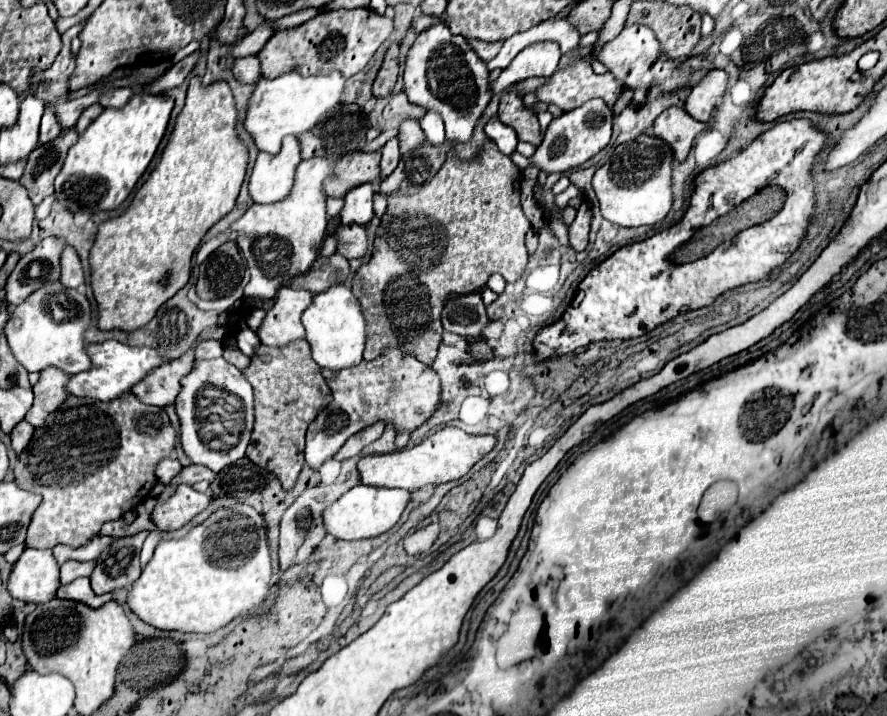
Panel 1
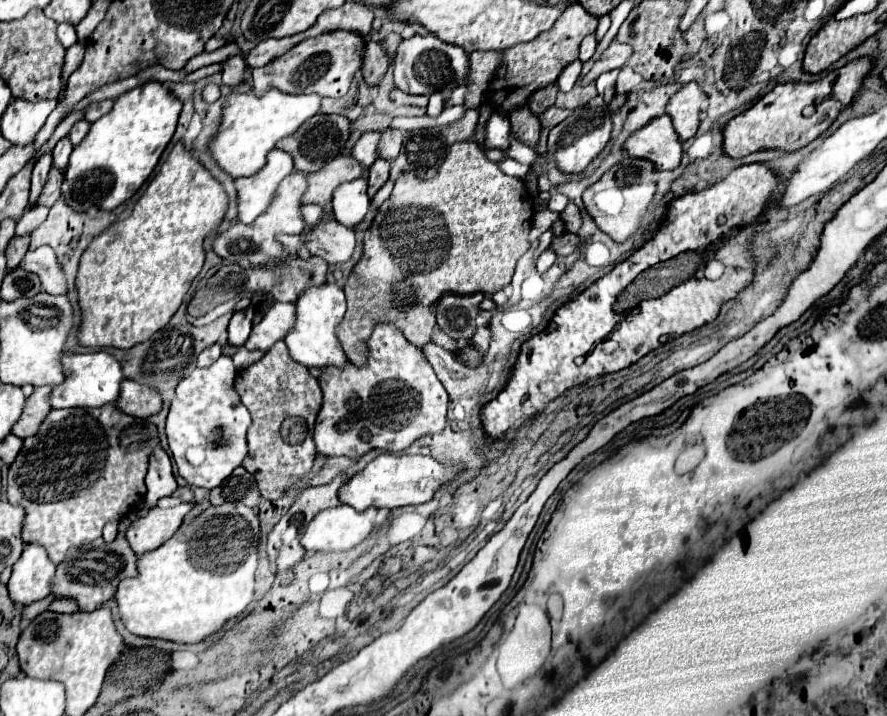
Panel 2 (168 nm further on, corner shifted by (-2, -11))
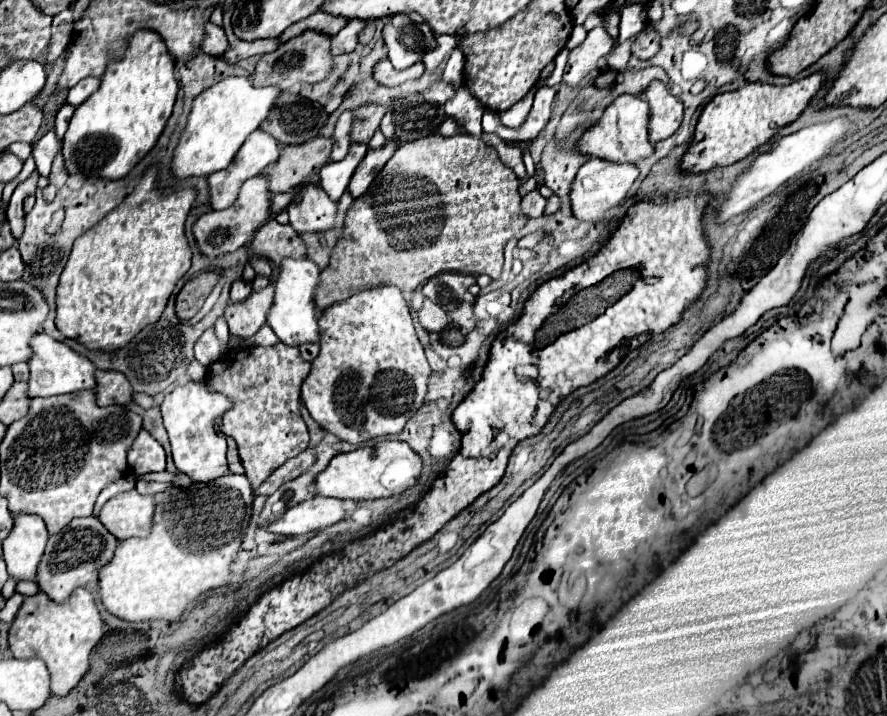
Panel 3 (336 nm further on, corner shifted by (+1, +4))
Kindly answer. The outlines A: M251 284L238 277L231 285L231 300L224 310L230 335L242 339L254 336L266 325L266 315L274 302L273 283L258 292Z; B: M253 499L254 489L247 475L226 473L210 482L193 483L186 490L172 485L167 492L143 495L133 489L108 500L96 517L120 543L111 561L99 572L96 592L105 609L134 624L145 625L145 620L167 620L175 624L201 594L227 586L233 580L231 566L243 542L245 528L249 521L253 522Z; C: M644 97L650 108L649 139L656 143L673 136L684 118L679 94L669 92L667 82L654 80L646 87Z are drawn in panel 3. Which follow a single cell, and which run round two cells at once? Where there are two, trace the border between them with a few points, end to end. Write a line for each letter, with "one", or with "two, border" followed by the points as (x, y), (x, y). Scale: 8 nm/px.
A: two, border (253, 290), (244, 300), (239, 302), (230, 301)
B: two, border (154, 495), (155, 508), (152, 526), (148, 534), (120, 541)
C: one

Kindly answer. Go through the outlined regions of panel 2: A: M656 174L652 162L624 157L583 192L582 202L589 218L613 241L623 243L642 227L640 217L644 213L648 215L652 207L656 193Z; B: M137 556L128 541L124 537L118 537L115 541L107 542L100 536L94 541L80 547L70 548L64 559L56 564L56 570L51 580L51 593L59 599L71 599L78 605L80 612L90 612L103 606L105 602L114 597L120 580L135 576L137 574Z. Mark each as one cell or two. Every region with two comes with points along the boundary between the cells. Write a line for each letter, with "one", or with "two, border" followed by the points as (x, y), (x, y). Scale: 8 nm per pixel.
A: one
B: one

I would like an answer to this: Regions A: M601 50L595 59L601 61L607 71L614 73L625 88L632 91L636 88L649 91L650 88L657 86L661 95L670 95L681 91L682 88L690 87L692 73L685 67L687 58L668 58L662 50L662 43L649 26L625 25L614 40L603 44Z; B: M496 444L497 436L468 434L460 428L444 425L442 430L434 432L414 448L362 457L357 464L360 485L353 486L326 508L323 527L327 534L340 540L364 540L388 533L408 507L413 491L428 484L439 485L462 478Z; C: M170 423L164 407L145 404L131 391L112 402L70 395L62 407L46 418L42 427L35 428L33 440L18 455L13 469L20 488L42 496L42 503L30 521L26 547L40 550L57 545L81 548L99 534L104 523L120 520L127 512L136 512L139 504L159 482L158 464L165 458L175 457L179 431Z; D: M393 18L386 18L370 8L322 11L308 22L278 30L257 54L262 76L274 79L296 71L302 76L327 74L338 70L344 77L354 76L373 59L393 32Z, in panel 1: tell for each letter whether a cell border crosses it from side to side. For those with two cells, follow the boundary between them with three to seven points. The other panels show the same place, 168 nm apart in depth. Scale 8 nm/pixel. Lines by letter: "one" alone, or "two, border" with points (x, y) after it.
A: one
B: two, border (360, 483), (385, 487), (404, 487), (412, 491)
C: one
D: one

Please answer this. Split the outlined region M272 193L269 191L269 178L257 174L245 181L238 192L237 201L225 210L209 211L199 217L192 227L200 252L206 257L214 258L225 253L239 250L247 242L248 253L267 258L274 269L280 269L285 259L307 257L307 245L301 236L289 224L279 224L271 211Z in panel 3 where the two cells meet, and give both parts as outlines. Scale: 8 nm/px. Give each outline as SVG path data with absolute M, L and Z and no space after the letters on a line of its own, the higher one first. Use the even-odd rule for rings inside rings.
M257 174L245 181L238 192L237 201L225 210L209 211L199 217L192 227L200 252L206 257L214 258L225 253L239 250L255 237L257 230L273 217L271 211L272 193L269 191L269 178Z
M274 216L257 230L248 247L248 253L267 258L276 271L285 259L305 258L308 251L305 241L293 227L279 224Z

